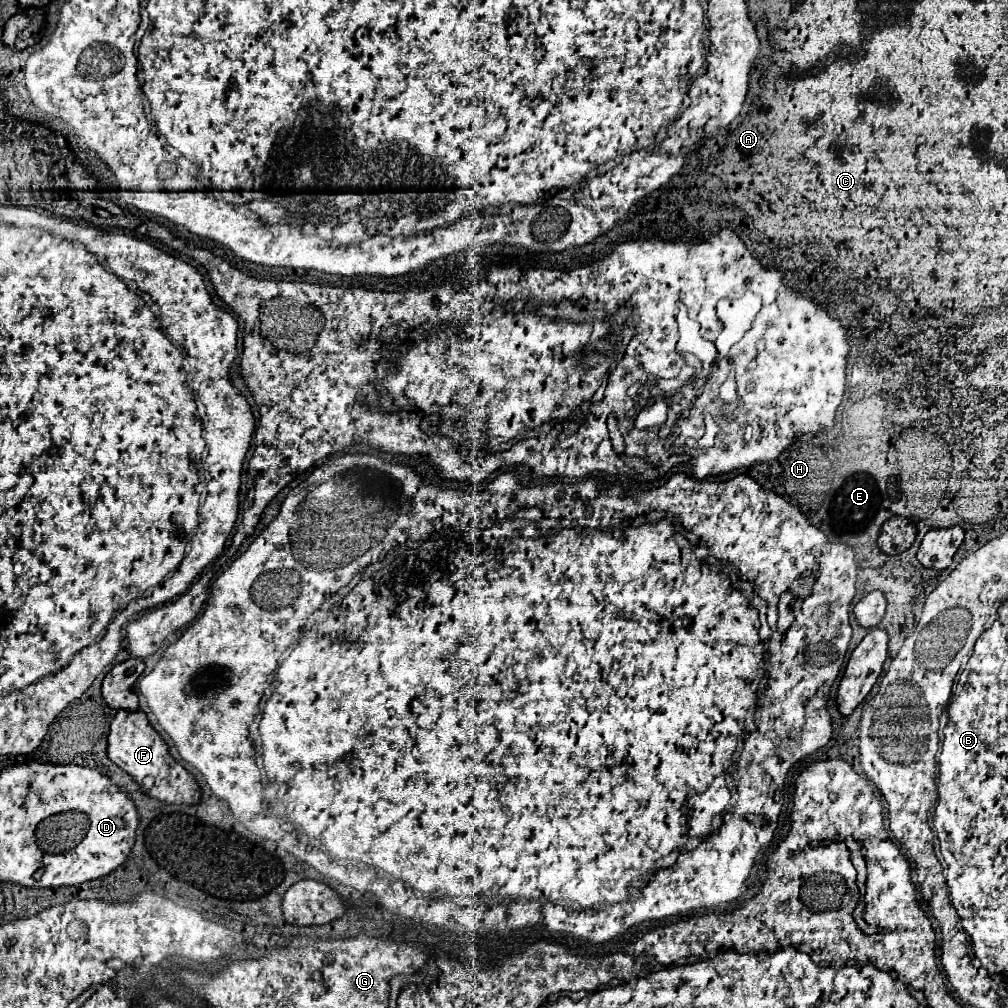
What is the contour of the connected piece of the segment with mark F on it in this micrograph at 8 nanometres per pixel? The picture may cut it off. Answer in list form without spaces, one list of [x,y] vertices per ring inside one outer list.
[[[118,710],[110,724],[110,736],[108,736],[108,758],[120,766],[126,774],[130,774],[138,784],[144,776],[154,776],[154,786],[146,790],[152,798],[166,802],[166,804],[198,804],[200,800],[200,788],[194,776],[180,766],[168,750],[168,744],[162,740],[162,736],[150,726],[146,714],[142,710]]]

